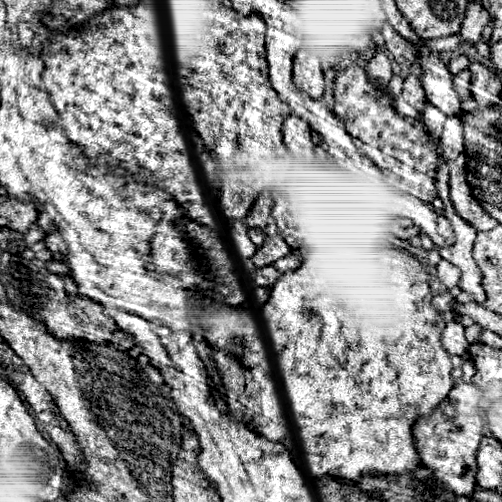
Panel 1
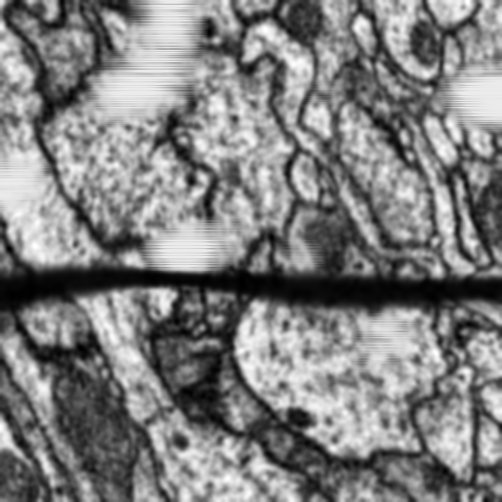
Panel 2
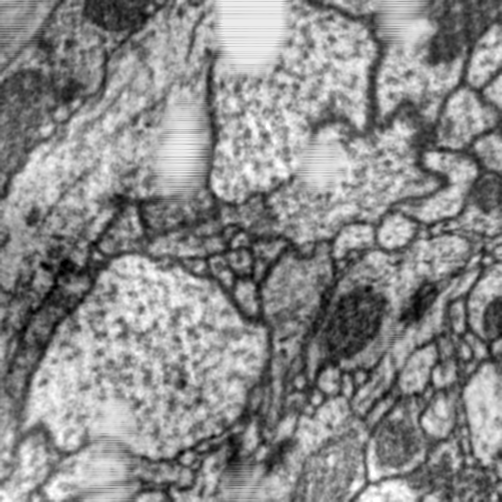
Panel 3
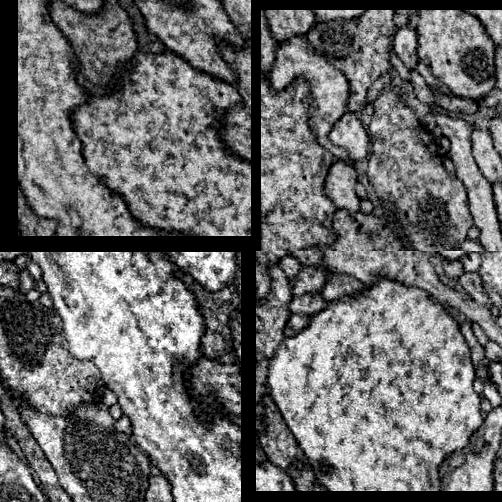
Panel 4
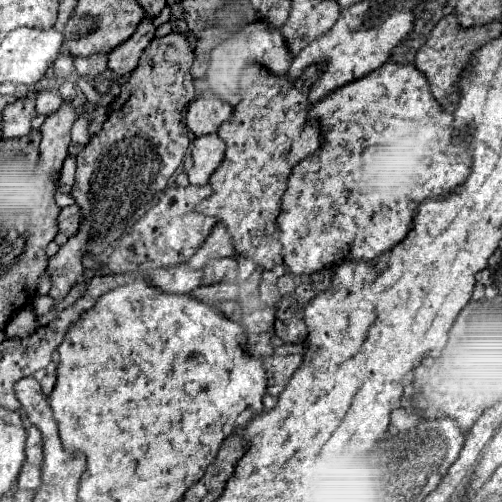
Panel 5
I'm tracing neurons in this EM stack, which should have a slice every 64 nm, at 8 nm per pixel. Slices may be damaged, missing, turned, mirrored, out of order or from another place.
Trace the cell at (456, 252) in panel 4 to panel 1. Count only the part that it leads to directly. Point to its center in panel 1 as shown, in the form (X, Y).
(403, 228)

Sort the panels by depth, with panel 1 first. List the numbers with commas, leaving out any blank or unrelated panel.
1, 2, 4, 3, 5

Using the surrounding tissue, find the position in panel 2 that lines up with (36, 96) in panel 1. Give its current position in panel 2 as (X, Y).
(29, 151)

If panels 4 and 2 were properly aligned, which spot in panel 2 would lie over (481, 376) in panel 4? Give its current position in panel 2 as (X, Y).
(445, 334)

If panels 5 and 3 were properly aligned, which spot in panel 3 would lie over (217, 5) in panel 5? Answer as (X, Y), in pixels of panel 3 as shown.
(498, 203)

